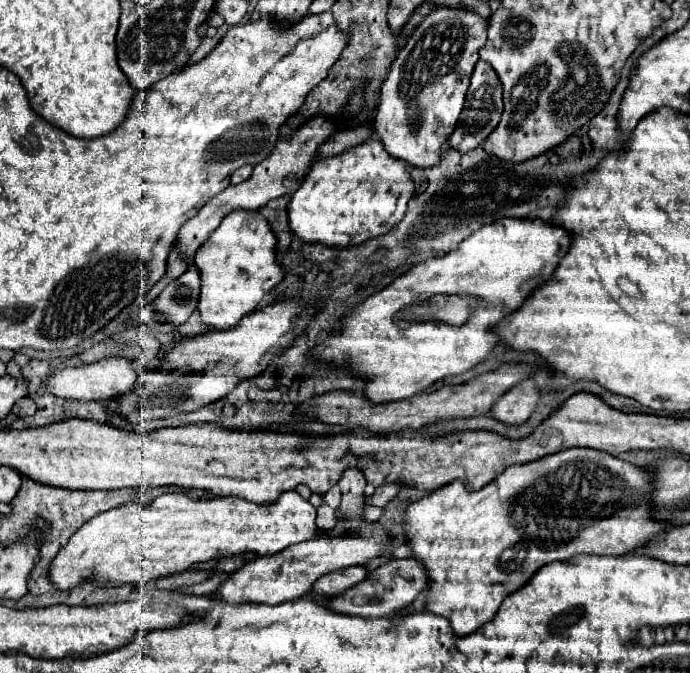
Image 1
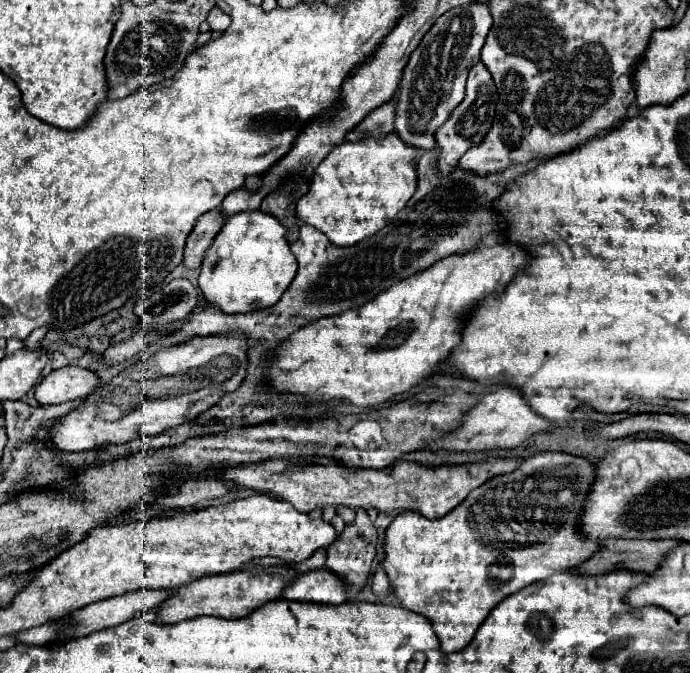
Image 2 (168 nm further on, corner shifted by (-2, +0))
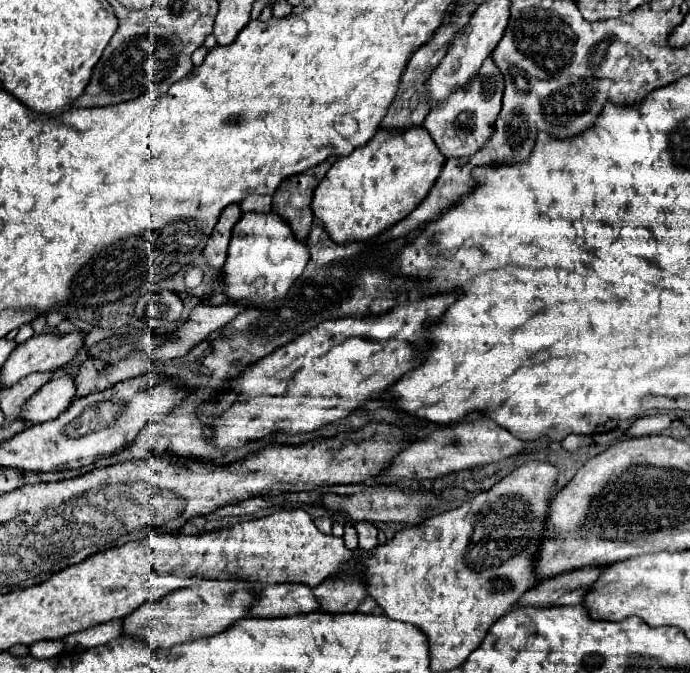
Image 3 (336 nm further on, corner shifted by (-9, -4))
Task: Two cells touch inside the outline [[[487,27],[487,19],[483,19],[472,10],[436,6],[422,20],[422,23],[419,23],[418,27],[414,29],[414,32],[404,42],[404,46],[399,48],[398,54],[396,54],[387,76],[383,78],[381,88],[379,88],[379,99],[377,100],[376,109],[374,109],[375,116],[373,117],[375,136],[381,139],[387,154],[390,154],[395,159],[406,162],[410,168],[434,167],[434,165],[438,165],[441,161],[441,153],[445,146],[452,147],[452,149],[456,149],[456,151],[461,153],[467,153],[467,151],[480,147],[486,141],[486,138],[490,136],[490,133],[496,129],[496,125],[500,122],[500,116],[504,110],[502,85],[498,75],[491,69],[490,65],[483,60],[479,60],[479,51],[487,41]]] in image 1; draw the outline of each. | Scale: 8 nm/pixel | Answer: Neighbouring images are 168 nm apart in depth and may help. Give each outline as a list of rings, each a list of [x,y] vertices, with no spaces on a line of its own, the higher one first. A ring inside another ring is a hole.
[[[436,6],[414,29],[404,46],[399,48],[379,88],[379,99],[373,117],[375,136],[381,139],[387,154],[406,162],[410,168],[438,165],[447,138],[454,132],[454,126],[464,107],[470,76],[479,60],[479,51],[487,41],[487,27],[487,19],[472,10]]]
[[[478,60],[470,76],[470,86],[465,95],[464,107],[460,112],[456,126],[454,126],[454,132],[447,138],[446,146],[452,147],[452,149],[461,153],[477,149],[496,129],[503,110],[502,85],[498,75],[485,61]]]

